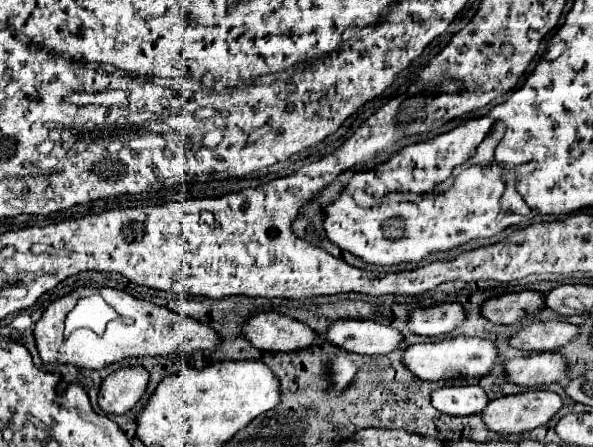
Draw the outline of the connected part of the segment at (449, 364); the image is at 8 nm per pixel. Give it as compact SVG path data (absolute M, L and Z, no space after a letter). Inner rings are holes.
M452 337L432 343L416 343L404 349L402 361L404 367L410 369L416 377L424 381L444 381L444 379L472 379L486 375L496 363L496 345L486 339L470 339L470 337Z

